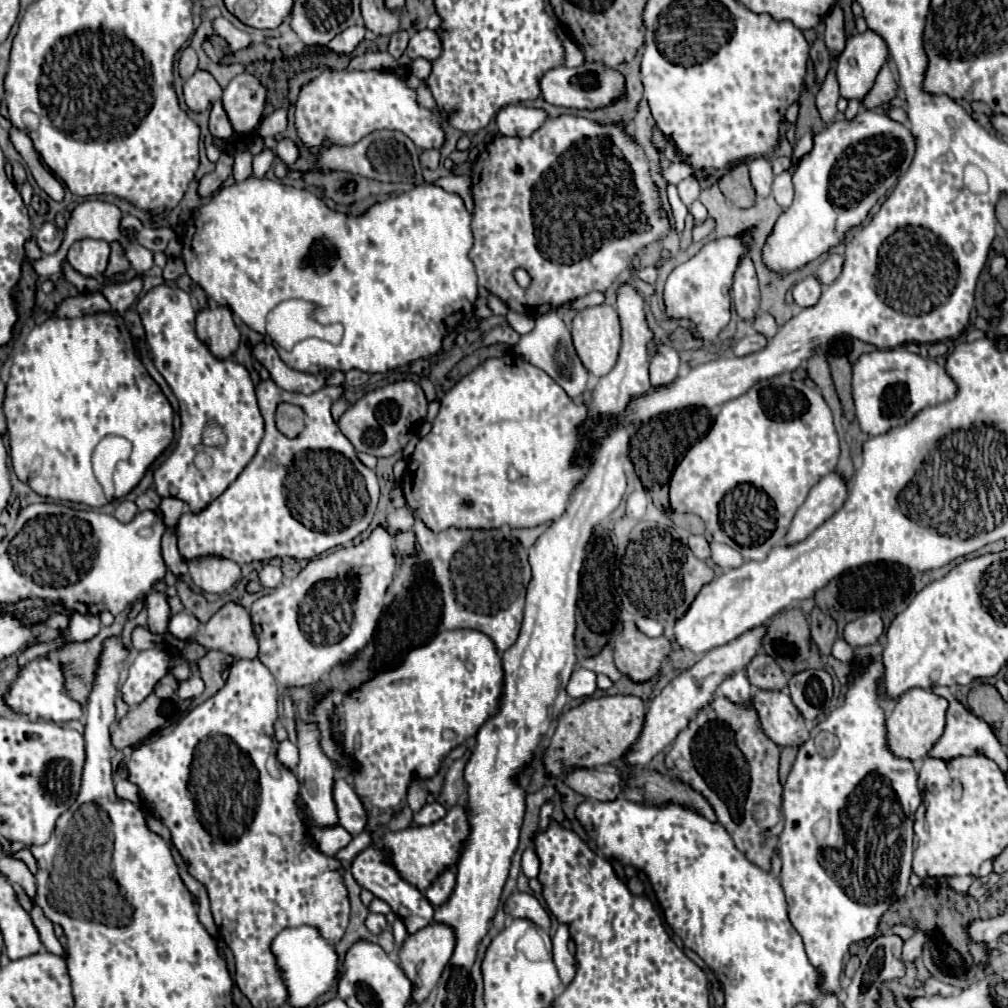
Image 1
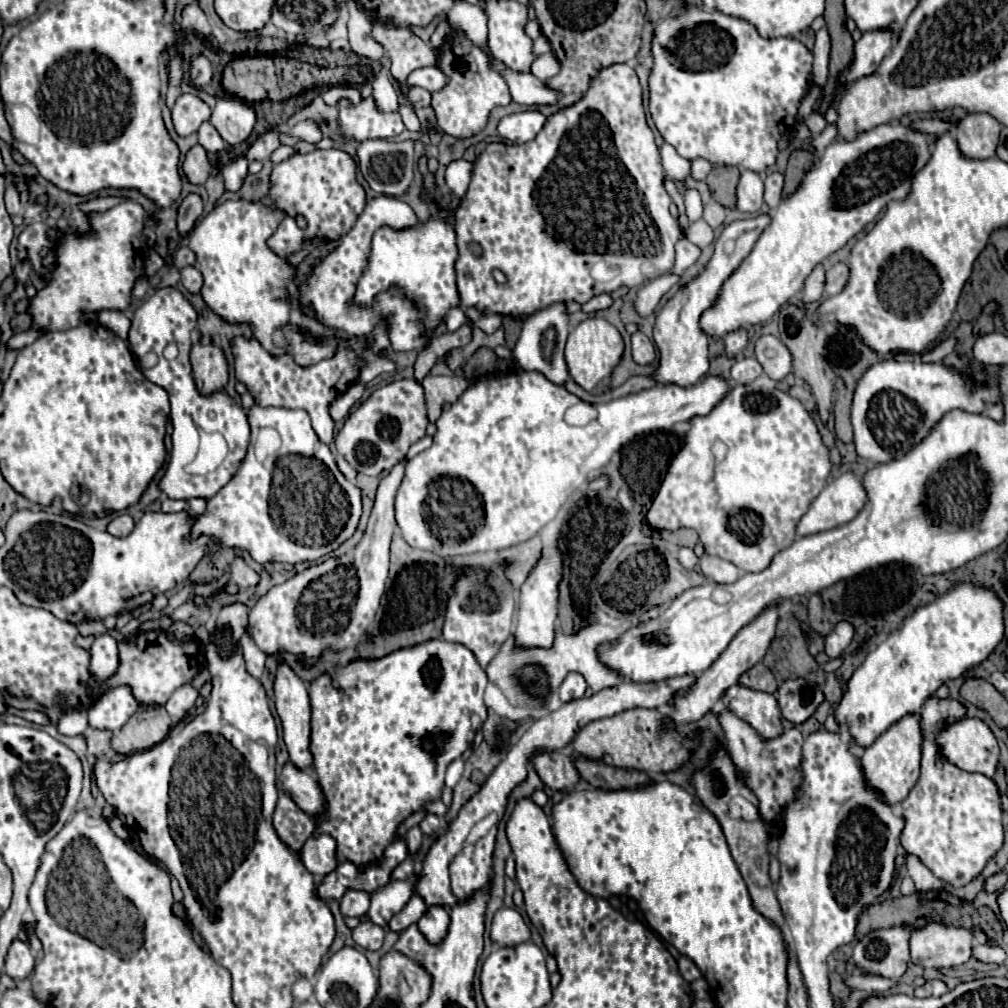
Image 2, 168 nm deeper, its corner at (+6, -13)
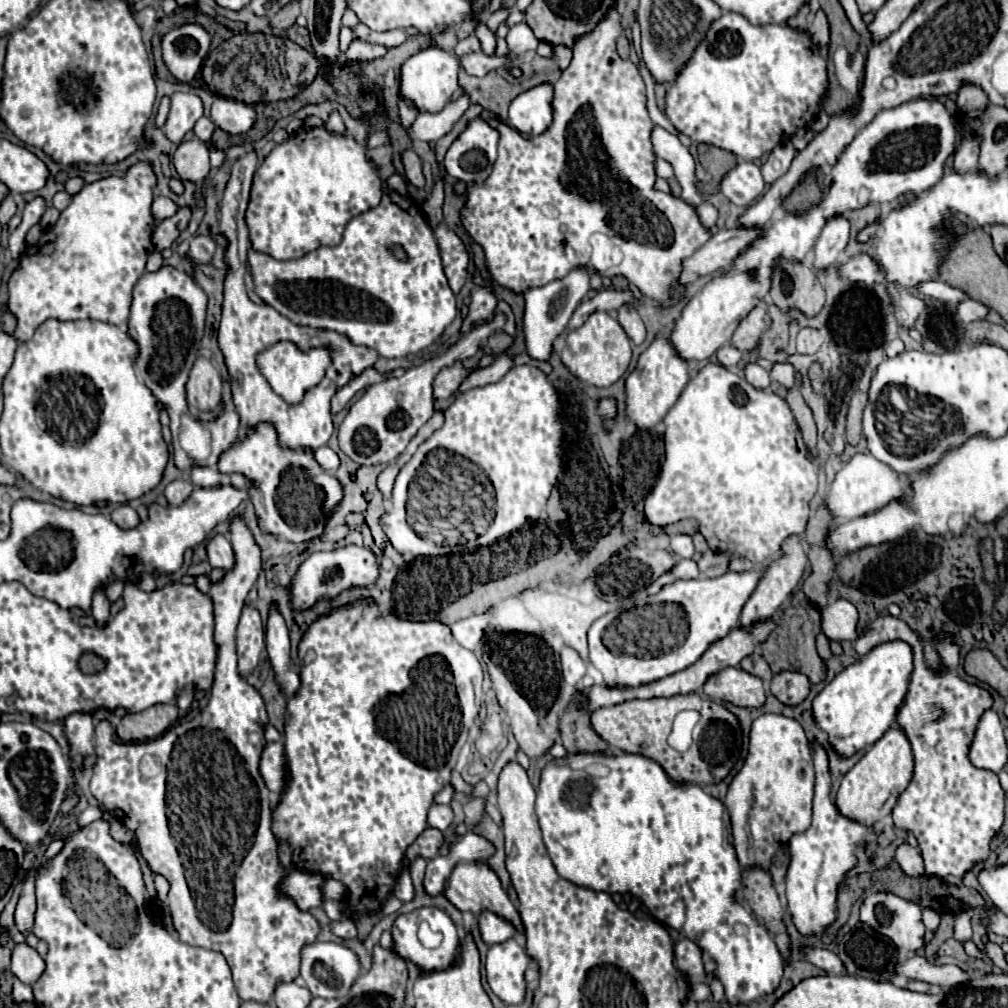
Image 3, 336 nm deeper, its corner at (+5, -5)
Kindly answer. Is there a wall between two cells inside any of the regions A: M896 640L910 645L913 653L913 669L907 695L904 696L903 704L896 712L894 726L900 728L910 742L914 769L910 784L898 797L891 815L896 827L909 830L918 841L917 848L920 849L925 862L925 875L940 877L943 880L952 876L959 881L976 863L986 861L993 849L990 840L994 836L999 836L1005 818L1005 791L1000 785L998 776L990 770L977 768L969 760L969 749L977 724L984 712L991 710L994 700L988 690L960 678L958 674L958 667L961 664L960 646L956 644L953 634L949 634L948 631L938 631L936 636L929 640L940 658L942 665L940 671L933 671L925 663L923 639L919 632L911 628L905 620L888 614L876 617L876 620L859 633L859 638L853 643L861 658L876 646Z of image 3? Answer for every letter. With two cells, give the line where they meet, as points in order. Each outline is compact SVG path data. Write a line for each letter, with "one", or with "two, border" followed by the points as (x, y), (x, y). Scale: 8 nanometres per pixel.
A: one

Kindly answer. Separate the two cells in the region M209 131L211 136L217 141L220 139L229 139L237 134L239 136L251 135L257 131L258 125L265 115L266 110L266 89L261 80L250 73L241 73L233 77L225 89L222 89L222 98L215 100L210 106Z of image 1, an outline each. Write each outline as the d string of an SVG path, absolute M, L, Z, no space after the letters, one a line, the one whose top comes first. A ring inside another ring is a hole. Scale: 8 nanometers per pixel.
M246 72L237 75L222 89L221 100L235 134L249 136L257 131L266 110L266 89L261 80Z
M215 100L212 106L210 106L210 110L208 128L211 132L211 136L217 141L220 139L229 139L229 141L231 141L235 132L227 114L225 114L225 110L223 110L222 100Z

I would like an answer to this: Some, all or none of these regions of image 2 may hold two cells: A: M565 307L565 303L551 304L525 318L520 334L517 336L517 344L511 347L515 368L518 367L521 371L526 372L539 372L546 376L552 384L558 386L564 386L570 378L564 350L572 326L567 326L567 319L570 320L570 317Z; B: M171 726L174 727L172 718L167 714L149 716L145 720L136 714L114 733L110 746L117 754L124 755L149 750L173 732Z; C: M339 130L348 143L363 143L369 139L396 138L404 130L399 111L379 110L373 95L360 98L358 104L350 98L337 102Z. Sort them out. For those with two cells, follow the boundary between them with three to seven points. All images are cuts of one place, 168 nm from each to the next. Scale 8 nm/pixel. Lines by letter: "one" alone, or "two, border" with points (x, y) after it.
A: one
B: one
C: one

